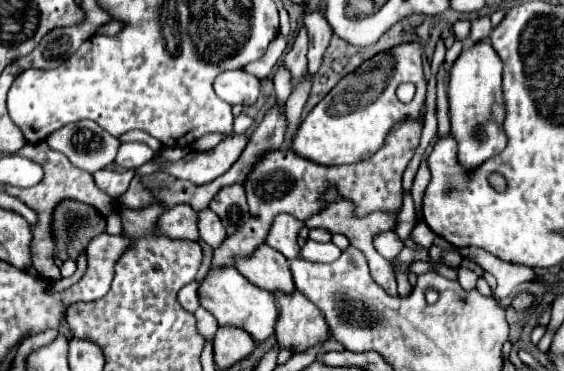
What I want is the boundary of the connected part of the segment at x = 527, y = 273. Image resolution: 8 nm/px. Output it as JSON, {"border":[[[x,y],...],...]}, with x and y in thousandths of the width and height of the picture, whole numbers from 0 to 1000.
{"border":[[[819,671],[816,682],[819,682],[819,693],[837,693],[840,709],[848,709],[855,725],[862,725],[865,736],[872,736],[879,747],[879,757],[883,757],[883,774],[876,784],[879,806],[894,806],[897,795],[904,795],[915,774],[922,774],[929,763],[957,757],[957,741],[950,741],[947,725],[929,720],[929,714],[894,709],[855,671]]]}

